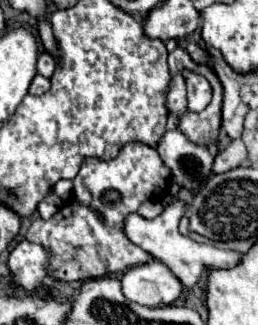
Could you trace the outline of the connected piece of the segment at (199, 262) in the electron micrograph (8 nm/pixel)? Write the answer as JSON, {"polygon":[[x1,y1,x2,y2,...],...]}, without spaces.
{"polygon":[[175,199,171,203,165,205,163,213,155,219,143,219,141,215,133,213,125,219,125,233,127,237,139,245,141,249,145,249,147,253,151,253,157,261,165,263,171,267,171,271,181,279,181,283,185,285,187,291,193,289,193,285,211,269,229,269,229,267,237,267,237,263,241,263,241,253,237,251,227,251,227,249,217,249,209,243,197,243,191,237,183,237,179,233,179,221,187,211,187,203,183,199]]}

